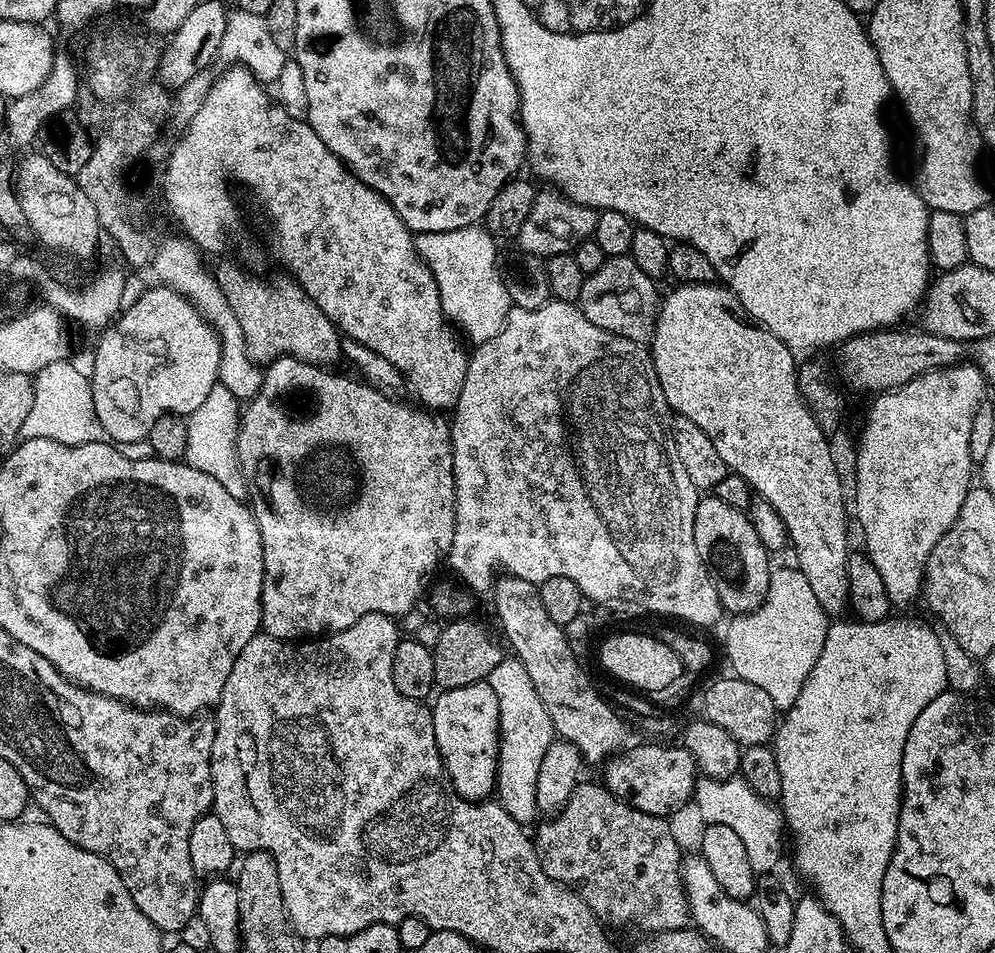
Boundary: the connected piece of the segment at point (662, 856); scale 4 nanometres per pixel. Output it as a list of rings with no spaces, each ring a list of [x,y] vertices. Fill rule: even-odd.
[[[580,782],[570,794],[566,806],[559,809],[554,818],[545,820],[548,821],[534,832],[540,869],[551,880],[579,894],[588,909],[601,921],[609,925],[629,924],[632,928],[641,928],[644,934],[689,927],[688,896],[684,893],[680,877],[682,851],[665,817],[638,810],[631,802],[608,791],[603,783]]]

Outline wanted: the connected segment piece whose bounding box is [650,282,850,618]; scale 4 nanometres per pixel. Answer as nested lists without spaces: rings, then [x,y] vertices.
[[[677,283],[676,289],[669,296],[665,295],[660,302],[660,313],[656,316],[656,328],[652,331],[650,341],[650,355],[654,369],[654,380],[658,385],[658,392],[664,395],[664,400],[673,408],[676,416],[684,416],[714,442],[714,450],[722,454],[722,462],[727,468],[736,472],[754,489],[763,499],[768,500],[774,506],[774,510],[782,518],[782,522],[788,531],[791,551],[796,551],[795,567],[799,568],[802,574],[806,574],[806,582],[814,589],[814,598],[818,598],[818,606],[829,618],[840,618],[849,611],[848,602],[848,528],[844,525],[844,484],[840,481],[840,472],[836,469],[836,460],[832,457],[832,448],[828,445],[829,437],[818,426],[816,417],[812,415],[812,409],[804,401],[804,394],[800,386],[798,375],[798,363],[794,357],[793,349],[780,341],[777,336],[770,334],[759,324],[746,318],[746,313],[740,307],[740,303],[732,295],[729,288],[719,283],[710,284],[682,284]]]

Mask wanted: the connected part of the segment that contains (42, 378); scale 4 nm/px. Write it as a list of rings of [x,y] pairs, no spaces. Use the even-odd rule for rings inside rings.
[[[68,360],[50,362],[43,370],[35,373],[34,395],[24,414],[21,437],[26,440],[50,438],[63,444],[94,444],[108,440],[102,422],[98,422],[92,401],[91,379],[78,370]]]

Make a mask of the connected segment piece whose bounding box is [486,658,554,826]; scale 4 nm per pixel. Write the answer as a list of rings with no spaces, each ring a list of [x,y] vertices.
[[[505,658],[490,670],[487,684],[498,694],[498,714],[500,715],[500,761],[496,771],[496,790],[498,803],[503,806],[510,818],[519,824],[531,825],[532,819],[538,816],[536,810],[535,786],[538,784],[538,770],[546,757],[546,750],[554,741],[554,729],[550,722],[550,714],[546,714],[546,706],[542,706],[542,698],[538,698],[538,690],[534,690],[534,682],[530,682],[530,674],[526,674],[526,666],[515,658]]]

